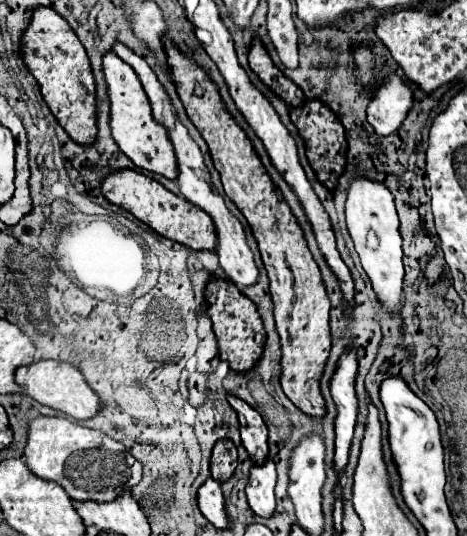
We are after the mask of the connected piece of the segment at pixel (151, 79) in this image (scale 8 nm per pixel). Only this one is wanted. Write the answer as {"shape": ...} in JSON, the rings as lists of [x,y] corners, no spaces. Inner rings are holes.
{"shape":[[[119,41],[113,43],[113,51],[115,51],[125,63],[129,63],[129,65],[135,69],[135,73],[137,73],[137,77],[139,77],[139,81],[141,81],[147,97],[149,97],[149,105],[151,105],[151,111],[153,111],[153,119],[159,121],[159,123],[163,123],[163,107],[165,107],[165,103],[169,101],[169,97],[167,97],[163,85],[159,83],[157,75],[153,73],[153,69],[147,65],[147,61],[145,61],[143,57],[135,55],[127,45],[123,45],[123,43],[119,43]]]}

